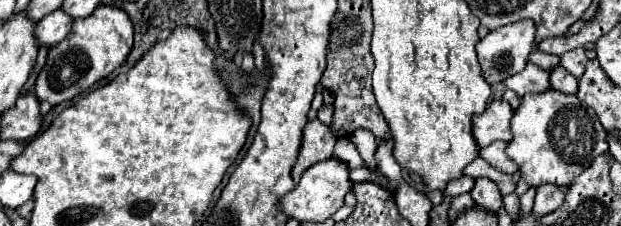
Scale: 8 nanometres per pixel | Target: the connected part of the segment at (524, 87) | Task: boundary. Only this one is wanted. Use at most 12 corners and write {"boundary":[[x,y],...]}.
{"boundary":[[534,63],[504,81],[508,89],[524,97],[544,93],[550,73]]}

